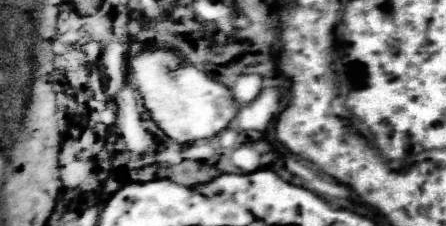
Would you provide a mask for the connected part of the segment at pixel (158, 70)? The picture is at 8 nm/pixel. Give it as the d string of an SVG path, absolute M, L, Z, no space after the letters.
M140 51L128 59L130 77L138 83L144 97L144 105L150 111L158 127L178 143L190 143L196 139L214 137L228 127L230 119L236 117L238 105L218 79L208 77L196 67L180 61L174 51Z

